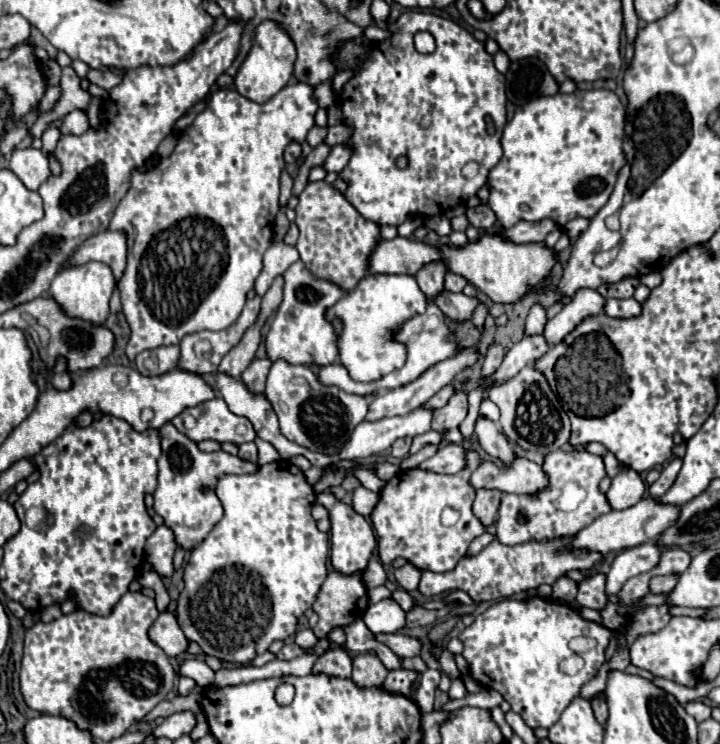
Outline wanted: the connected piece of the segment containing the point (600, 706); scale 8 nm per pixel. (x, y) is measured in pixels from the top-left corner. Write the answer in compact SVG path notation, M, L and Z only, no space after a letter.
M594 698L594 700L592 700L592 710L594 716L596 716L596 720L604 726L604 724L606 724L606 720L608 720L608 706L606 706L606 702L604 702L604 700Z

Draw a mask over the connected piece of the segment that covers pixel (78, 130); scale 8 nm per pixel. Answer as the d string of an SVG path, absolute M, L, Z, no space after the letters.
M72 110L64 116L64 124L60 128L62 134L72 134L72 136L78 136L78 134L84 134L89 128L88 116L84 110Z

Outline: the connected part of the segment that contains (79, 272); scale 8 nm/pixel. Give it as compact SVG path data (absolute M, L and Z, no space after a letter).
M88 262L86 266L68 268L68 270L60 272L52 280L48 294L50 294L50 298L56 300L56 304L60 304L62 312L68 318L80 318L80 320L86 320L94 326L102 326L108 318L108 312L110 312L108 302L110 302L110 296L114 292L114 286L116 286L116 280L106 264Z

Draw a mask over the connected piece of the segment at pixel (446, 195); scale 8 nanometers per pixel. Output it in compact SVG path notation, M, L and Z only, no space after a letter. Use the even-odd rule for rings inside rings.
M408 10L388 26L388 32L390 38L378 44L366 42L364 38L346 40L330 58L340 70L356 70L344 84L336 102L342 108L342 122L354 128L352 136L344 142L344 146L352 150L352 156L348 166L338 174L348 184L344 196L364 218L380 226L400 226L406 218L428 218L444 214L458 204L466 204L466 200L476 196L486 184L488 172L502 158L500 136L506 124L506 86L504 76L494 68L492 56L484 50L484 44L448 18ZM420 30L434 36L436 50L432 54L416 52L414 34ZM362 54L366 54L366 60L358 62ZM400 156L408 158L406 168L396 166ZM470 160L480 162L480 170L472 180L466 180L460 172Z

